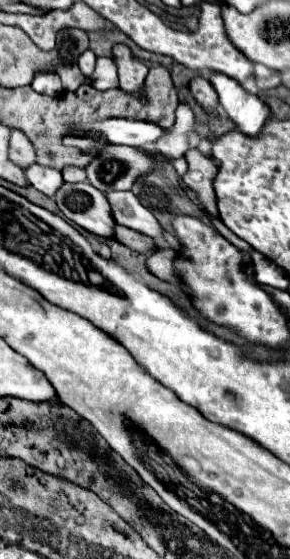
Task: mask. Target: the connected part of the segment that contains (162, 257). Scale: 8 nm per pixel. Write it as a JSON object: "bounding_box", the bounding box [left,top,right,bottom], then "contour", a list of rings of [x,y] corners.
{"bounding_box":[145,247,177,285],"contour":[[[157,247],[153,251],[153,255],[149,255],[147,261],[145,261],[147,271],[153,273],[155,277],[159,277],[161,281],[177,285],[177,275],[173,275],[173,255],[177,255],[175,249]]]}

